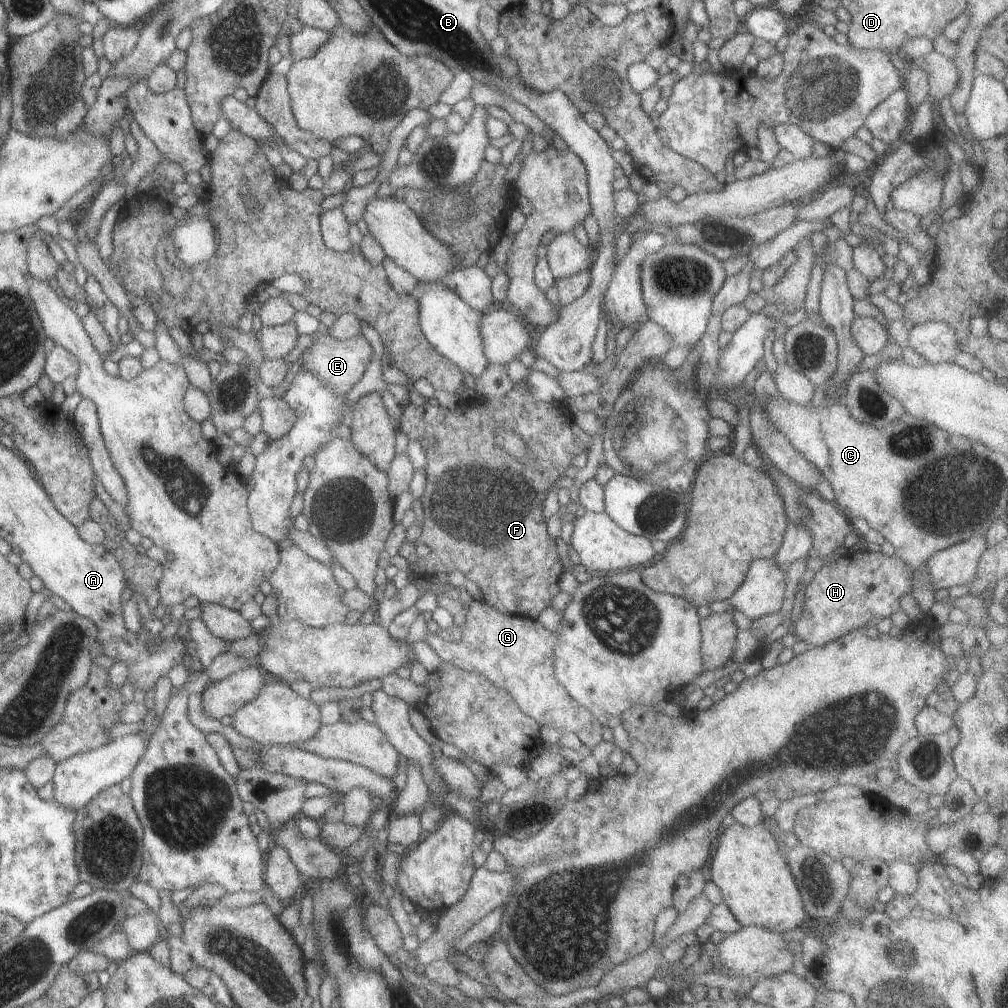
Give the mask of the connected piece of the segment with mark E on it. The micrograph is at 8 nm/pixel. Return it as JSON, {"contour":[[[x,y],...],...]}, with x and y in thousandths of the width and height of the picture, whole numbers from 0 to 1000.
{"contour":[[[314,329],[309,332],[309,342],[303,345],[302,349],[297,353],[299,356],[299,364],[309,371],[313,371],[322,385],[326,385],[332,391],[342,392],[343,389],[358,375],[362,369],[366,355],[370,348],[366,339],[355,329],[352,333],[344,335],[344,337],[332,337],[325,331],[316,332]]]}

